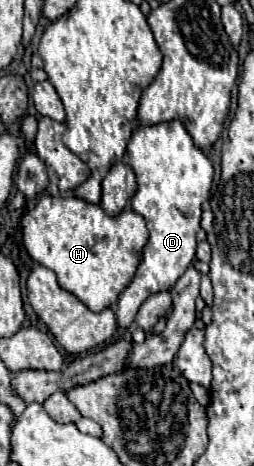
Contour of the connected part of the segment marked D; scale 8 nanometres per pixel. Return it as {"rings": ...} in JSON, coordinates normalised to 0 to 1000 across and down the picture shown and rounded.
{"rings":[[[701,255],[614,268],[543,268],[496,320],[496,350],[528,363],[543,388],[543,410],[512,427],[512,440],[575,470],[591,513],[520,607],[465,637],[457,680],[472,702],[512,702],[575,637],[591,629],[677,620],[709,590],[756,569],[795,436],[819,427],[843,384],[827,337],[764,311],[724,264]]]}

